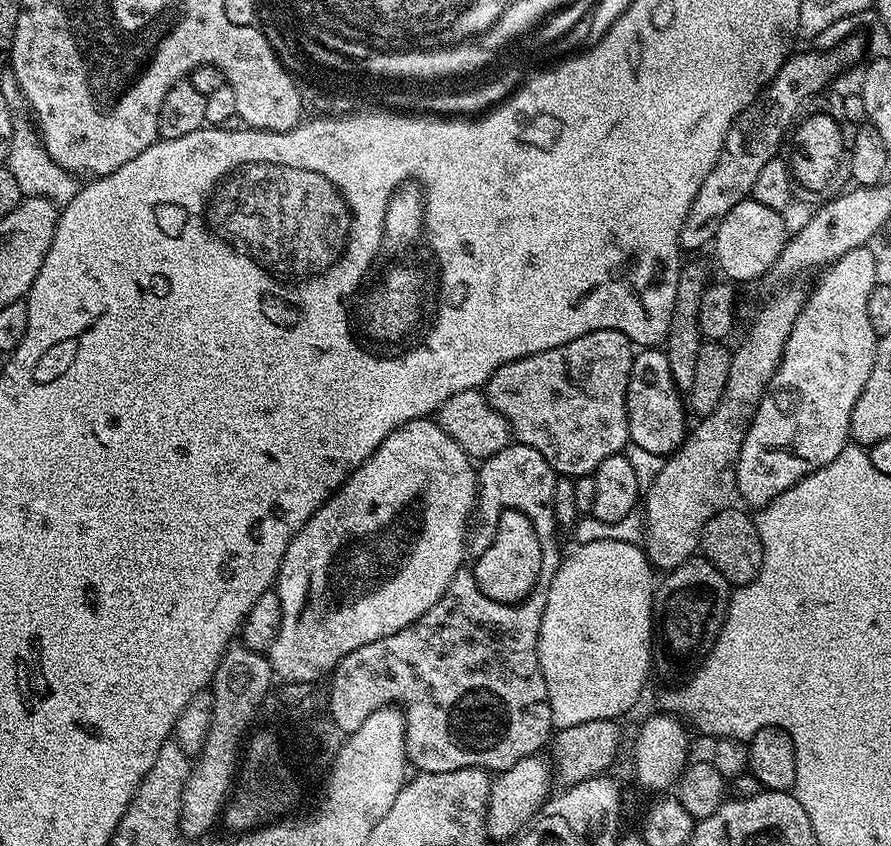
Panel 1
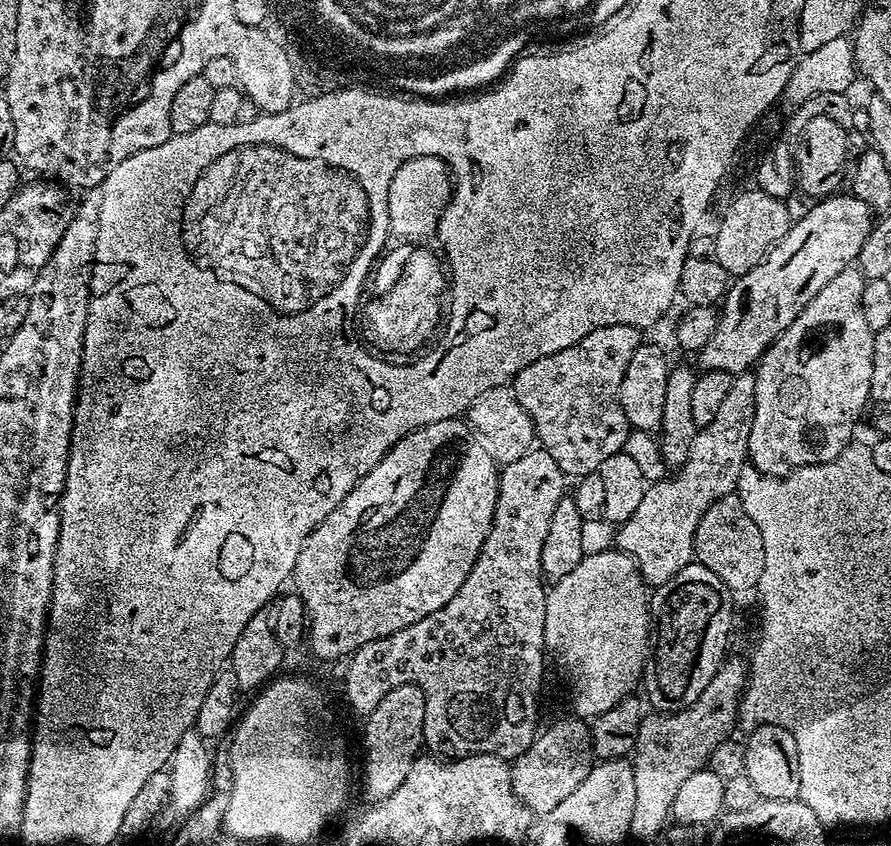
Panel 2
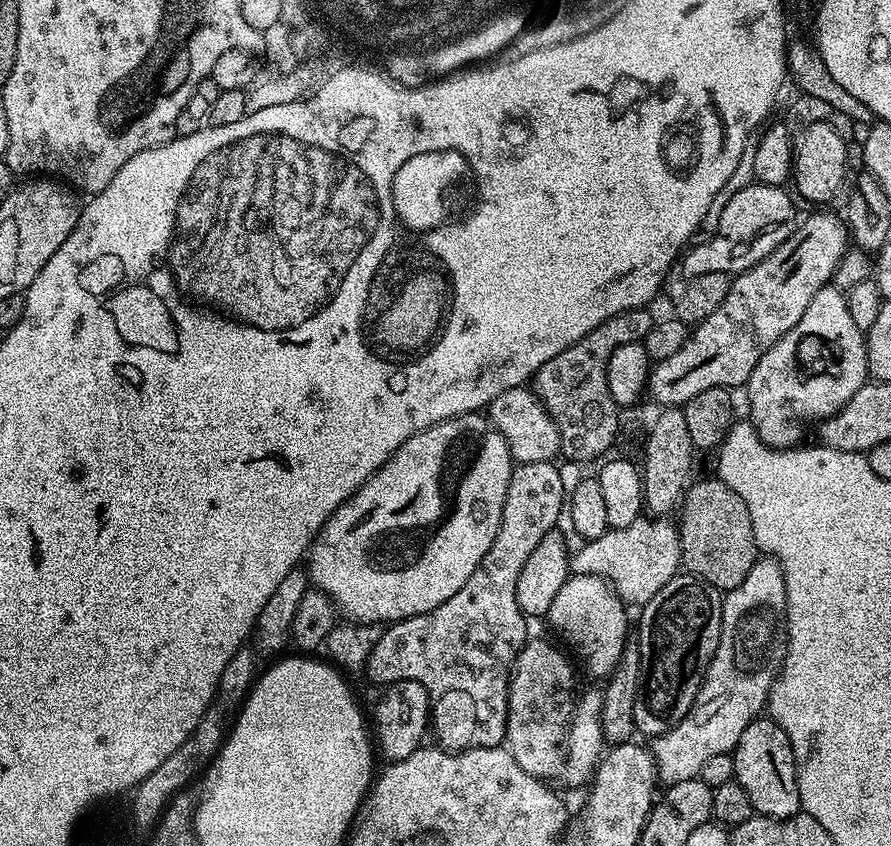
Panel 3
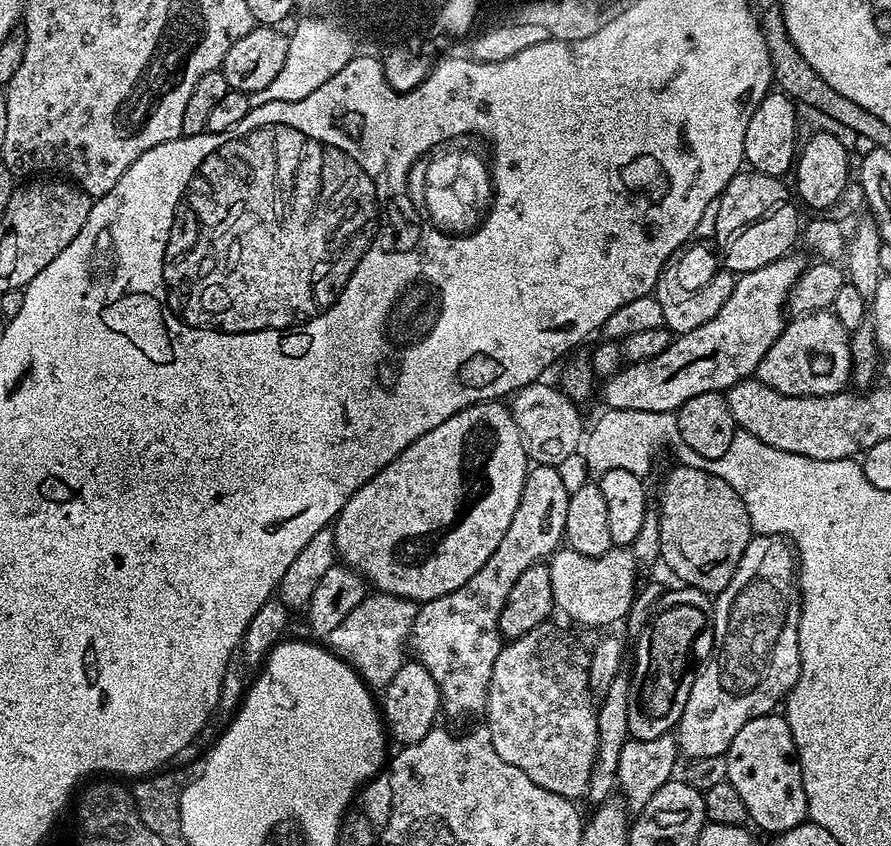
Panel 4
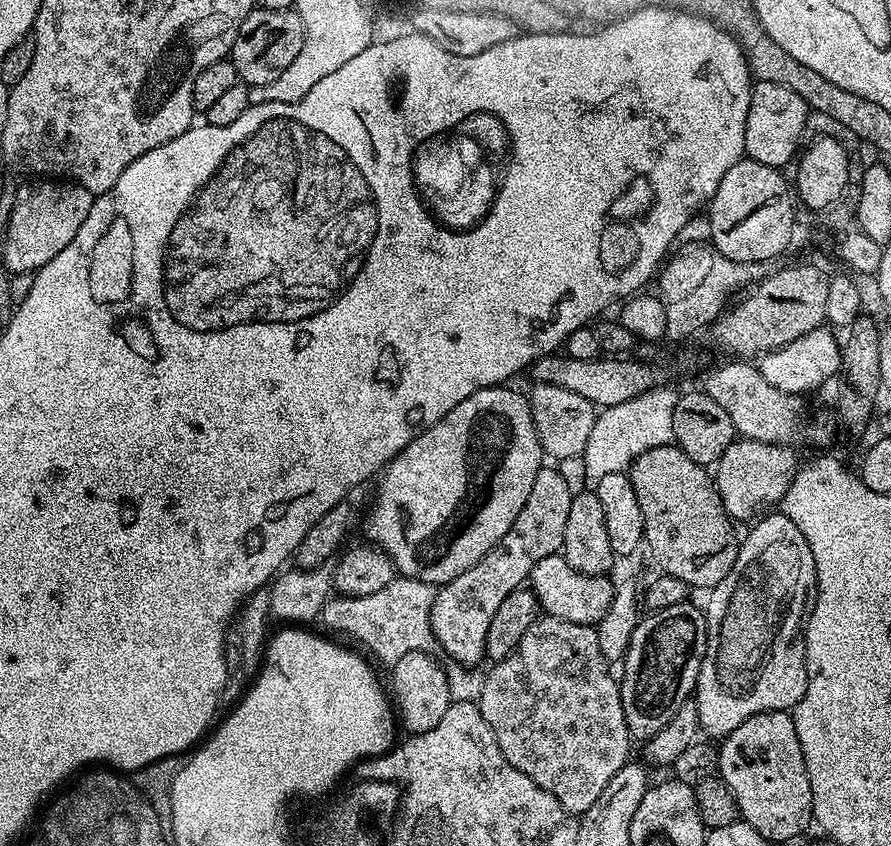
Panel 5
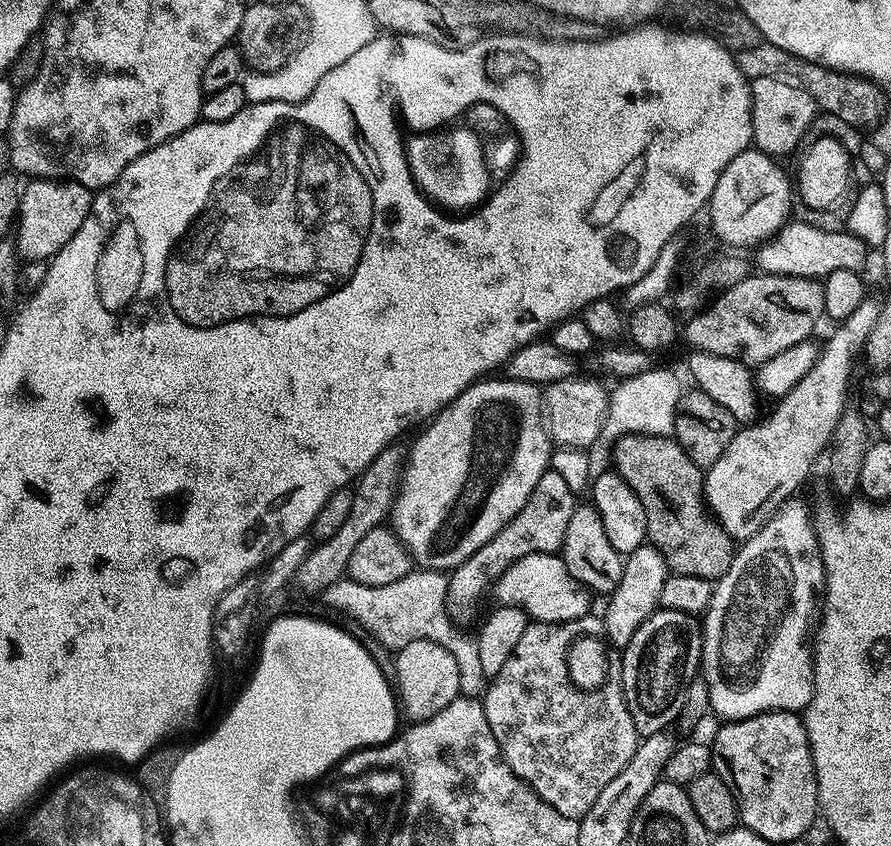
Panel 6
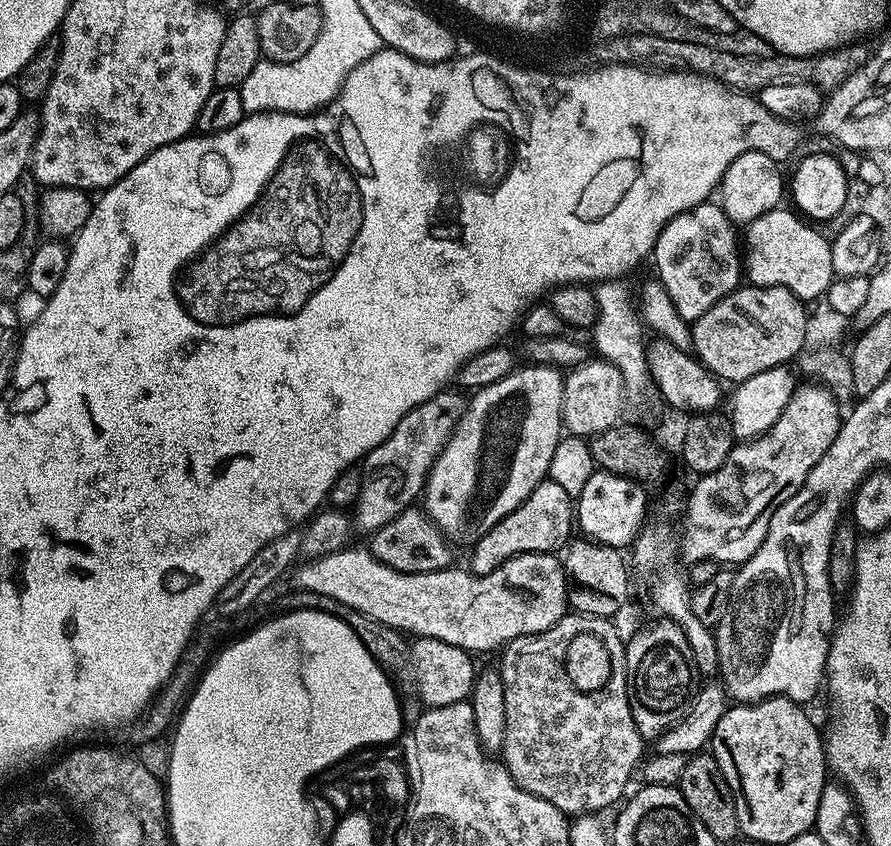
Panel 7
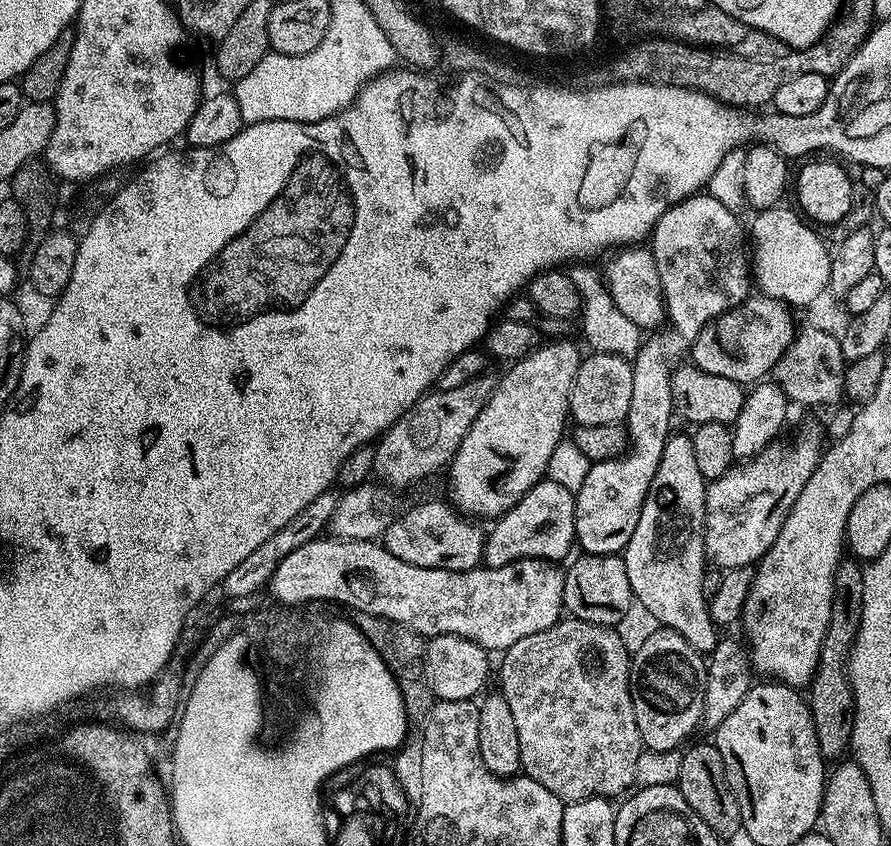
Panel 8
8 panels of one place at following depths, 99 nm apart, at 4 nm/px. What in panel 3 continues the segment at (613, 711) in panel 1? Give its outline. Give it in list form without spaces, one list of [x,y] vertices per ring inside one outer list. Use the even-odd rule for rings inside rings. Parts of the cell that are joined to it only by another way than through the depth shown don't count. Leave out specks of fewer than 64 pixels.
[[[569,575],[568,581],[558,590],[554,603],[550,605],[546,620],[568,644],[576,647],[576,652],[586,666],[587,672],[603,679],[611,675],[620,663],[624,644],[630,639],[628,632],[628,612],[623,600],[608,581],[600,576]]]

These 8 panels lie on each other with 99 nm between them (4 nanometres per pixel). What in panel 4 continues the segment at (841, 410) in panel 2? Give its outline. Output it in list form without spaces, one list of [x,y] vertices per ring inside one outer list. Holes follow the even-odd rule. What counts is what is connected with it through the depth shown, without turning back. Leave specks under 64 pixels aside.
[[[830,310],[810,312],[789,319],[774,346],[766,350],[754,376],[787,396],[829,396],[845,391],[852,375],[849,332]]]

